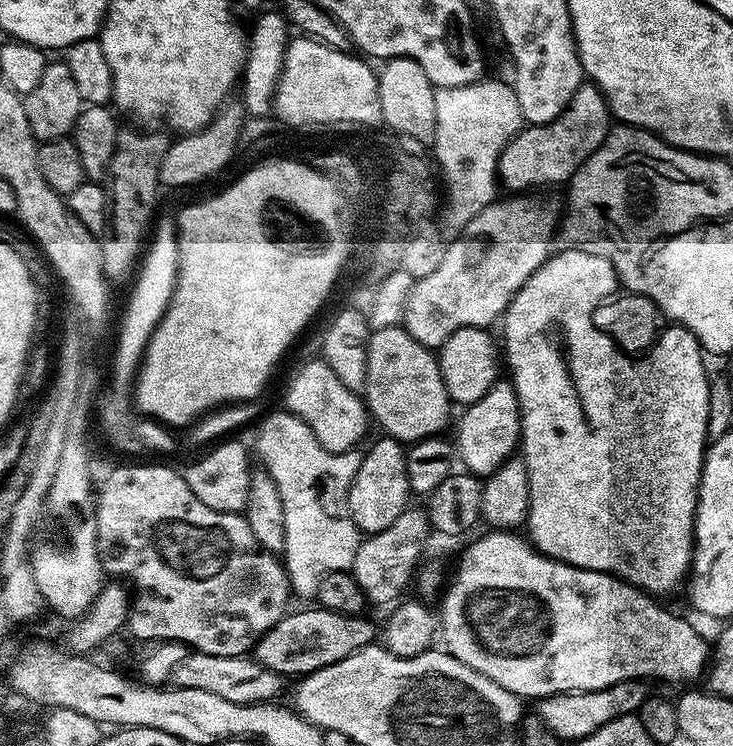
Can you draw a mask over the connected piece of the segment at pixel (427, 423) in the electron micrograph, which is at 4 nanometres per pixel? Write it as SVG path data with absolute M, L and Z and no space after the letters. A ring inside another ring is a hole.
M402 326L378 328L369 335L366 350L366 386L362 393L371 419L385 428L387 435L401 442L425 440L431 436L441 435L448 424L448 391L442 382L442 370L437 353L422 346Z

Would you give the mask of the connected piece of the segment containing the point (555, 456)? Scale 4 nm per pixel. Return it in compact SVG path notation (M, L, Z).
M568 246L563 249L565 252L559 250L553 251L549 255L544 264L538 266L535 275L521 286L514 294L512 301L508 304L502 317L502 325L504 324L504 344L502 340L502 356L506 361L506 372L512 382L512 388L516 392L518 404L520 405L520 439L522 441L522 455L528 473L530 474L530 506L528 507L528 523L526 525L526 536L533 548L544 556L550 557L552 560L561 560L563 564L569 564L575 568L589 568L595 572L604 572L607 576L614 576L618 580L623 580L625 584L631 584L632 587L640 589L642 592L651 594L653 597L661 598L667 592L672 592L676 587L685 583L686 577L692 566L692 531L696 525L696 503L698 502L698 494L700 493L700 471L704 468L704 453L706 445L709 443L707 434L707 410L709 409L708 386L710 379L710 372L704 369L705 353L700 347L698 338L694 338L694 334L690 334L688 328L680 328L679 330L672 330L676 332L661 331L657 335L651 348L647 349L643 354L632 355L620 351L620 347L610 339L606 334L602 334L602 330L598 330L592 321L592 315L596 309L596 305L604 303L617 291L618 277L614 266L605 256L600 256L596 252L588 252L584 248L577 248L575 246Z

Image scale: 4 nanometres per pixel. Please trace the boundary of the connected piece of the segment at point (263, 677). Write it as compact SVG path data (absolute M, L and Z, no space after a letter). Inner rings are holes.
M195 650L187 653L189 656L180 656L175 668L170 673L170 680L177 688L189 688L190 690L210 690L210 694L219 694L226 698L226 702L238 702L239 704L258 704L272 702L283 690L286 684L285 677L274 670L266 670L255 658L243 656L215 656Z

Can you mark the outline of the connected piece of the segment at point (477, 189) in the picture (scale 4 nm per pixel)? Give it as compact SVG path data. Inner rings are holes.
M481 78L474 84L467 84L466 86L458 86L457 88L437 88L436 97L434 98L434 106L438 114L438 130L436 131L436 142L434 145L434 151L436 151L436 160L440 163L440 172L444 175L444 186L442 182L442 188L448 191L448 197L443 197L442 208L444 204L444 224L443 227L449 228L452 234L459 234L463 232L464 228L470 222L470 218L474 218L479 212L486 206L490 206L493 200L497 199L498 192L498 169L500 167L500 155L504 149L504 145L520 131L521 128L525 127L526 121L522 110L518 106L518 98L516 97L515 87L511 83L503 84L500 80L488 80L489 78Z

